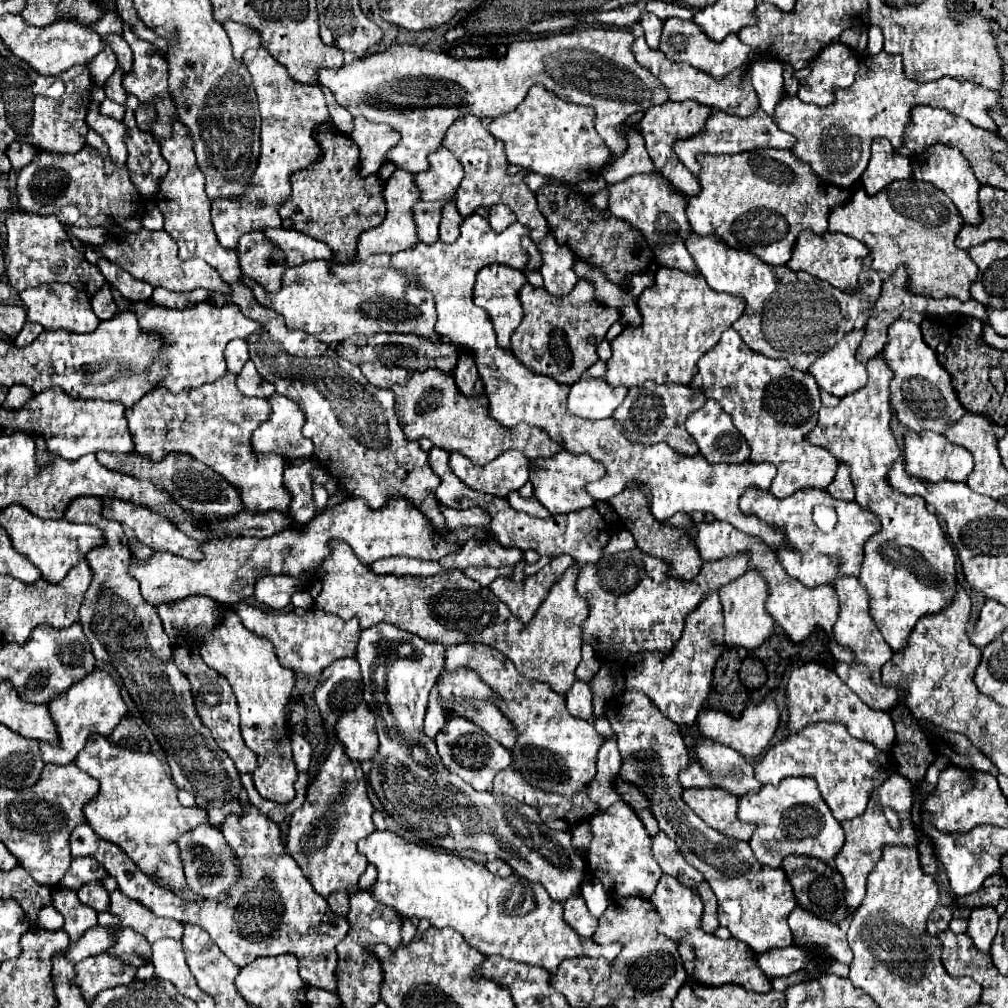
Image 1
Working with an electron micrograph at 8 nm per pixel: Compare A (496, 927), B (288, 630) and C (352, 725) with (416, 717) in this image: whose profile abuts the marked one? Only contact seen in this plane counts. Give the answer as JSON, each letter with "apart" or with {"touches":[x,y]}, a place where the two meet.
{"A":{"touches":[540,884]},"B":{"touches":[357,643]},"C":{"touches":[375,727]}}

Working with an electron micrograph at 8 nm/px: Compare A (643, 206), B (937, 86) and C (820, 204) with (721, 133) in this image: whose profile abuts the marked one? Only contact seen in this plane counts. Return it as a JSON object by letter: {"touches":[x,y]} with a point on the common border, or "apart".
{"A":"apart","B":{"touches":[785,131]},"C":{"touches":[733,153]}}

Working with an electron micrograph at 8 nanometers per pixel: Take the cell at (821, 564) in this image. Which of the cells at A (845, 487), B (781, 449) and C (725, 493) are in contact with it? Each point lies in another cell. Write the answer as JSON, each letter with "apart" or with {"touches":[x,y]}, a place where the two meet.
{"A":{"touches":[836,499]},"B":{"touches":[794,491]},"C":{"touches":[758,517]}}

